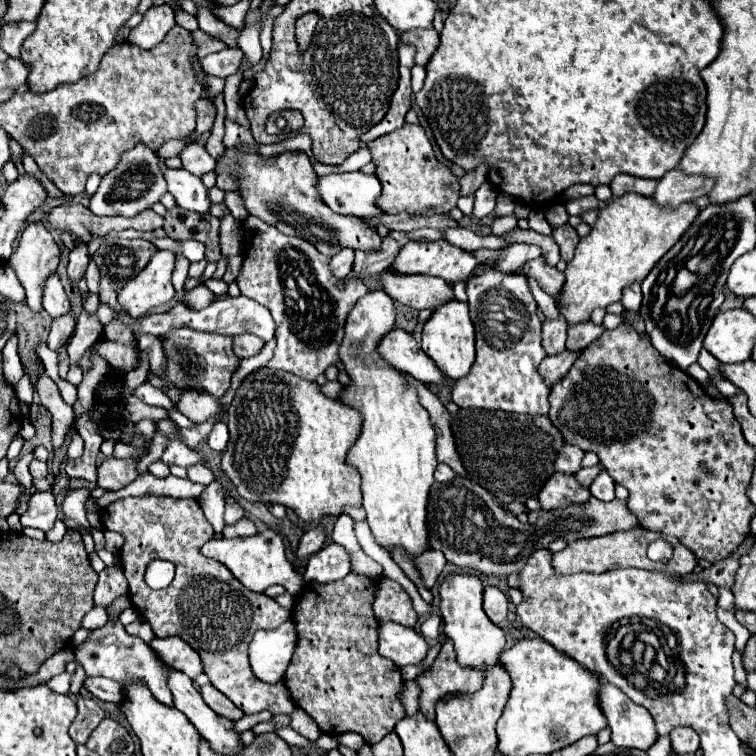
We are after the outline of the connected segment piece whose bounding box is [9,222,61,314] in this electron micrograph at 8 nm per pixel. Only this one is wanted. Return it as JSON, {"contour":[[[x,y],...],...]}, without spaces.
{"contour":[[[33,222],[33,224],[29,224],[29,226],[21,232],[19,246],[17,246],[17,250],[11,254],[11,258],[9,258],[9,266],[13,268],[13,272],[17,274],[21,286],[23,286],[25,292],[27,292],[27,306],[29,306],[31,312],[35,312],[35,314],[43,310],[43,302],[41,302],[41,300],[43,300],[43,284],[47,282],[47,278],[49,278],[51,274],[55,274],[57,264],[59,264],[59,254],[61,254],[61,250],[59,250],[57,242],[53,240],[51,232],[49,232],[43,224]]]}

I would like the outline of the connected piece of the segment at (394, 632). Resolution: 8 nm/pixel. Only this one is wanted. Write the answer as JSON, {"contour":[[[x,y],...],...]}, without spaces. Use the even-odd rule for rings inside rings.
{"contour":[[[383,622],[379,626],[379,652],[399,668],[419,664],[425,658],[427,648],[425,638],[415,628],[397,622]]]}

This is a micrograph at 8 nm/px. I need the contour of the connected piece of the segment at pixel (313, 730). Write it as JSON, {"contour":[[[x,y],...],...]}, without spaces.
{"contour":[[[295,708],[293,714],[291,714],[291,726],[305,738],[309,740],[317,740],[321,736],[319,732],[319,726],[301,710],[301,708]]]}

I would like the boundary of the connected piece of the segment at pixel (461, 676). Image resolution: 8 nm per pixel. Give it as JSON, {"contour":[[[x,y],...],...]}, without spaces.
{"contour":[[[447,640],[435,658],[429,672],[421,672],[415,682],[421,688],[419,692],[419,710],[435,720],[435,704],[447,694],[467,694],[475,692],[481,686],[483,670],[463,668],[455,662],[455,650],[451,640]]]}

